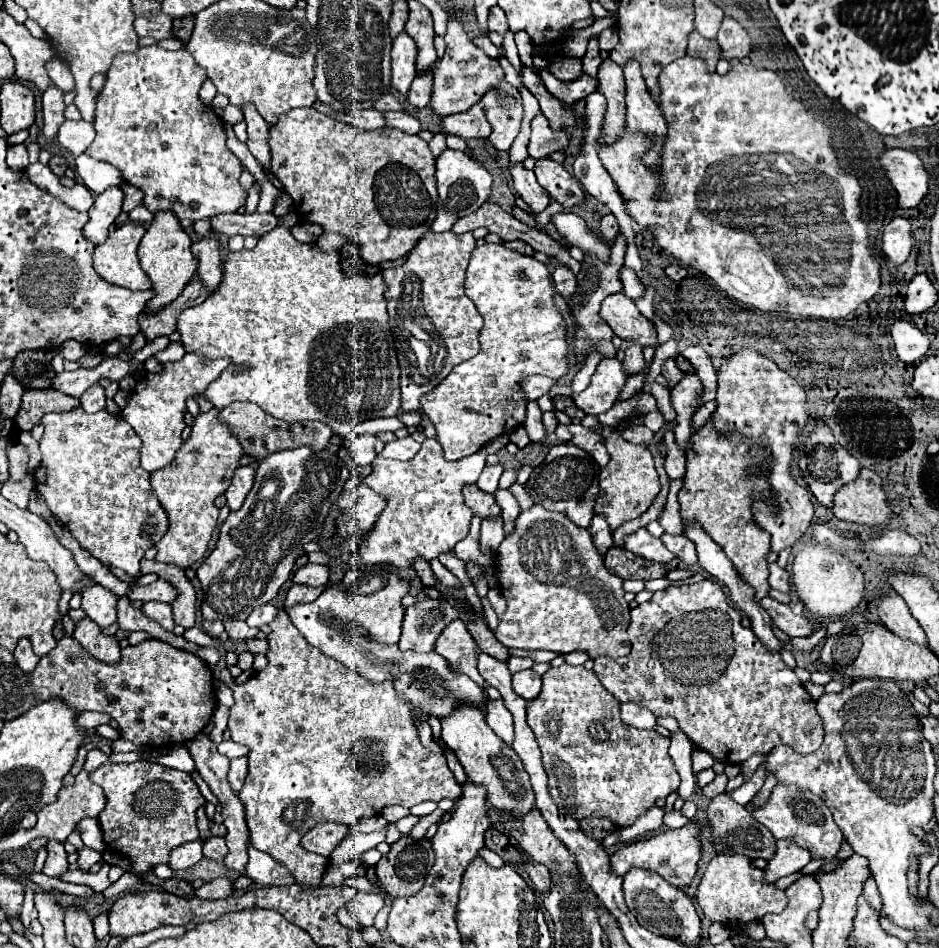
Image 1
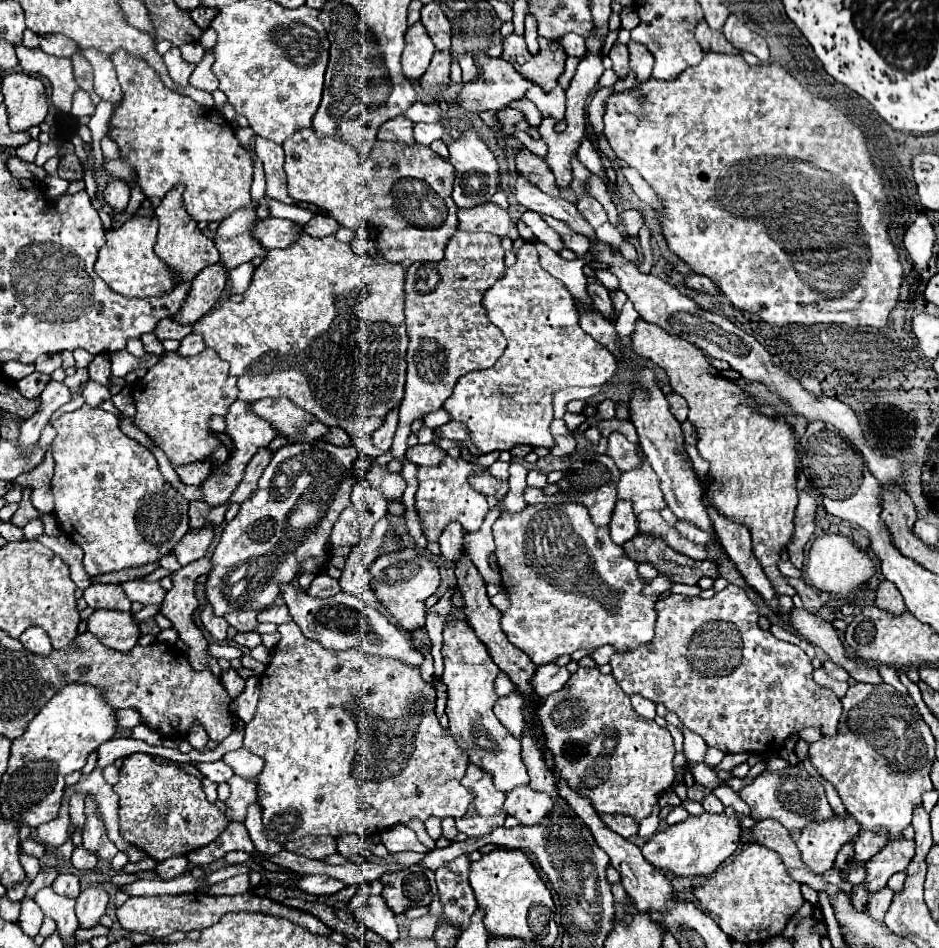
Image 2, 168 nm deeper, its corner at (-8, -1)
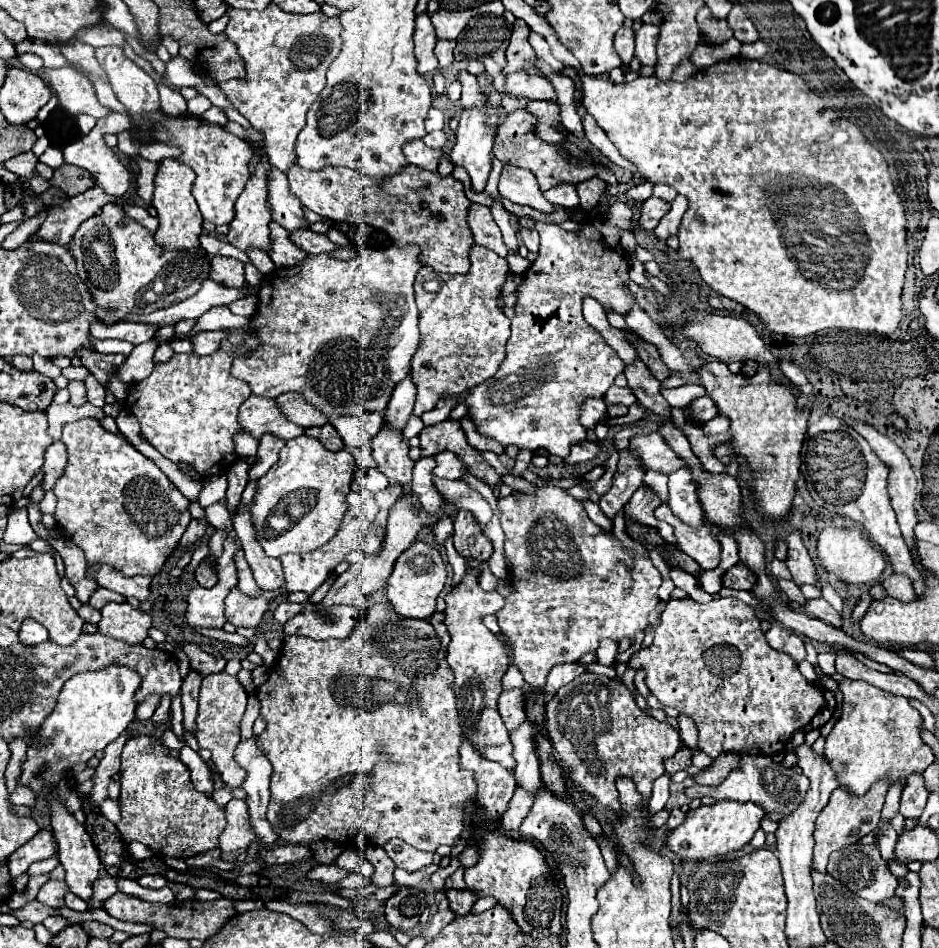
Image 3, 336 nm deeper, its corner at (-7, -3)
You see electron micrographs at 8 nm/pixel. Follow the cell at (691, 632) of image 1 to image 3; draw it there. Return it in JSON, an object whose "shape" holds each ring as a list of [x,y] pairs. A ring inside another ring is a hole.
{"shape":[[[688,597],[670,599],[662,611],[652,645],[640,649],[628,665],[646,671],[646,685],[660,703],[670,705],[696,721],[700,733],[698,749],[712,759],[720,753],[778,755],[786,749],[792,735],[806,727],[824,705],[822,691],[802,677],[798,665],[786,653],[768,645],[754,609],[734,597],[712,599],[706,605]]]}

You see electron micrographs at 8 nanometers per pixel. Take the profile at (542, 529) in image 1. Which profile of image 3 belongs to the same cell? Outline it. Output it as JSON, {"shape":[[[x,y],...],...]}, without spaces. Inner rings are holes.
{"shape":[[[546,479],[546,485],[536,487],[534,495],[514,491],[508,497],[500,497],[498,511],[506,535],[504,551],[510,561],[514,591],[508,595],[506,605],[496,613],[496,619],[508,641],[512,663],[522,671],[524,681],[530,687],[542,689],[546,685],[546,675],[554,665],[580,661],[582,655],[596,651],[604,637],[614,641],[628,637],[634,641],[636,633],[646,629],[648,613],[660,603],[660,571],[648,555],[628,551],[612,533],[592,523],[582,503],[568,495],[566,489],[548,485]]]}

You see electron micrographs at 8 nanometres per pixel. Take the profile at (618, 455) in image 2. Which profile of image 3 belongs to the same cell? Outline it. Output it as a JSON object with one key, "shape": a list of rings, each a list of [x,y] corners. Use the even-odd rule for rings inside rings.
{"shape":[[[660,433],[634,437],[630,441],[630,449],[640,455],[646,469],[654,469],[664,475],[670,475],[676,469],[684,467],[684,459],[680,459],[672,451],[672,447],[668,447],[668,443],[664,441],[664,437]]]}

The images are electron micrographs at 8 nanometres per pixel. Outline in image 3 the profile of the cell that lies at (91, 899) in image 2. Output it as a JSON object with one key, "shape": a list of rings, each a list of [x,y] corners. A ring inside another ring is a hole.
{"shape":[[[110,875],[96,879],[92,889],[94,889],[94,897],[92,897],[92,907],[94,907],[94,909],[96,909],[96,907],[102,907],[104,899],[108,899],[110,895],[114,895],[114,893],[118,891],[118,887],[116,887],[116,879],[110,877]]]}

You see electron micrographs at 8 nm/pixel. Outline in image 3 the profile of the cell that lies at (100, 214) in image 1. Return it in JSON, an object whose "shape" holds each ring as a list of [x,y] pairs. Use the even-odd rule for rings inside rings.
{"shape":[[[112,113],[110,117],[104,117],[96,123],[96,127],[84,135],[82,139],[78,141],[72,141],[70,145],[64,147],[64,163],[70,163],[70,165],[76,165],[76,167],[82,167],[86,171],[92,173],[92,177],[96,179],[96,183],[108,193],[108,195],[124,195],[130,187],[130,181],[132,181],[132,173],[130,169],[122,163],[122,159],[106,145],[104,141],[104,135],[108,133],[120,133],[120,131],[130,131],[132,129],[132,119],[128,115],[120,115],[120,113]]]}

